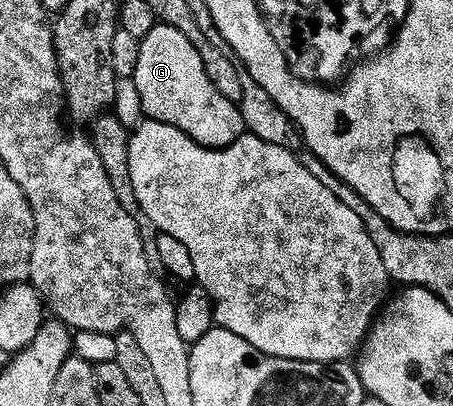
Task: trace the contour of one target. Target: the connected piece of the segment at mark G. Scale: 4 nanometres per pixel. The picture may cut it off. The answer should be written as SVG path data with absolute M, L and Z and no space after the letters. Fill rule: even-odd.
M158 24L147 32L147 36L141 39L139 64L132 79L135 88L139 88L142 115L146 119L179 128L179 132L183 132L192 142L208 146L211 150L224 150L246 133L240 105L232 97L219 93L215 84L211 84L195 44L183 32L179 32L179 28Z

